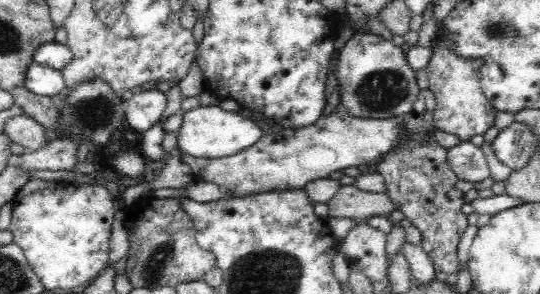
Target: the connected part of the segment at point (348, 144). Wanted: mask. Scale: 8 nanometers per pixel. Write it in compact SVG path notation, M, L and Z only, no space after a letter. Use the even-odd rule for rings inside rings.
M337 105L329 116L319 117L319 120L307 128L281 128L278 134L262 135L255 146L247 148L241 154L217 160L197 159L182 154L180 162L187 164L195 176L218 185L236 198L275 190L303 189L303 186L313 180L329 177L337 170L360 164L375 164L400 140L398 136L402 132L401 122L402 117L362 120L351 117L343 105Z

